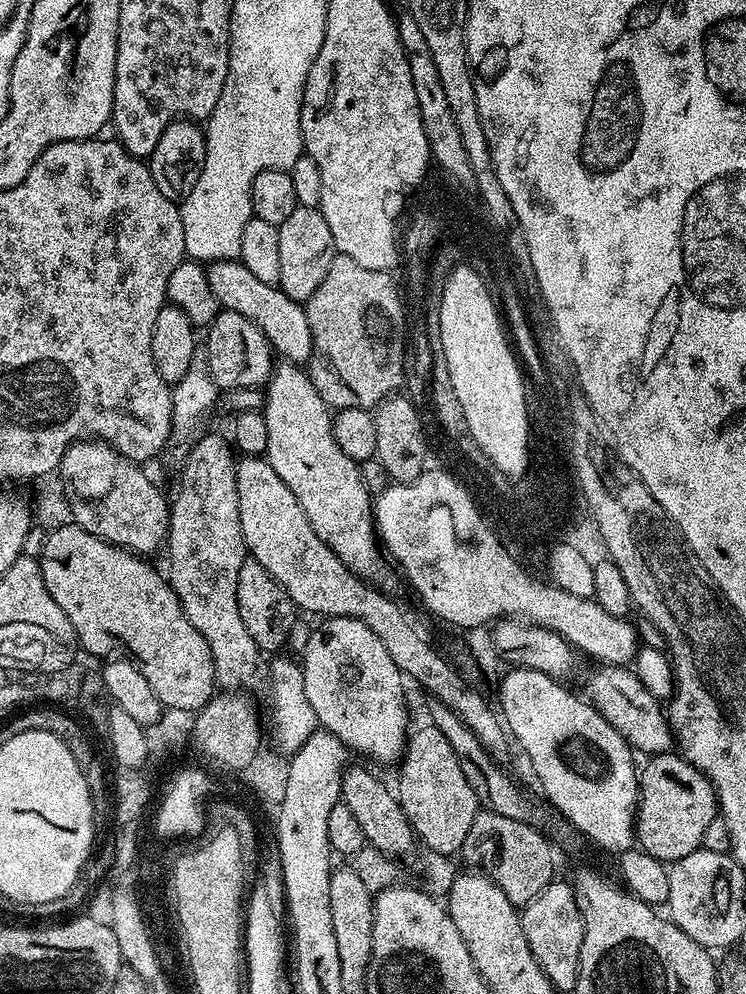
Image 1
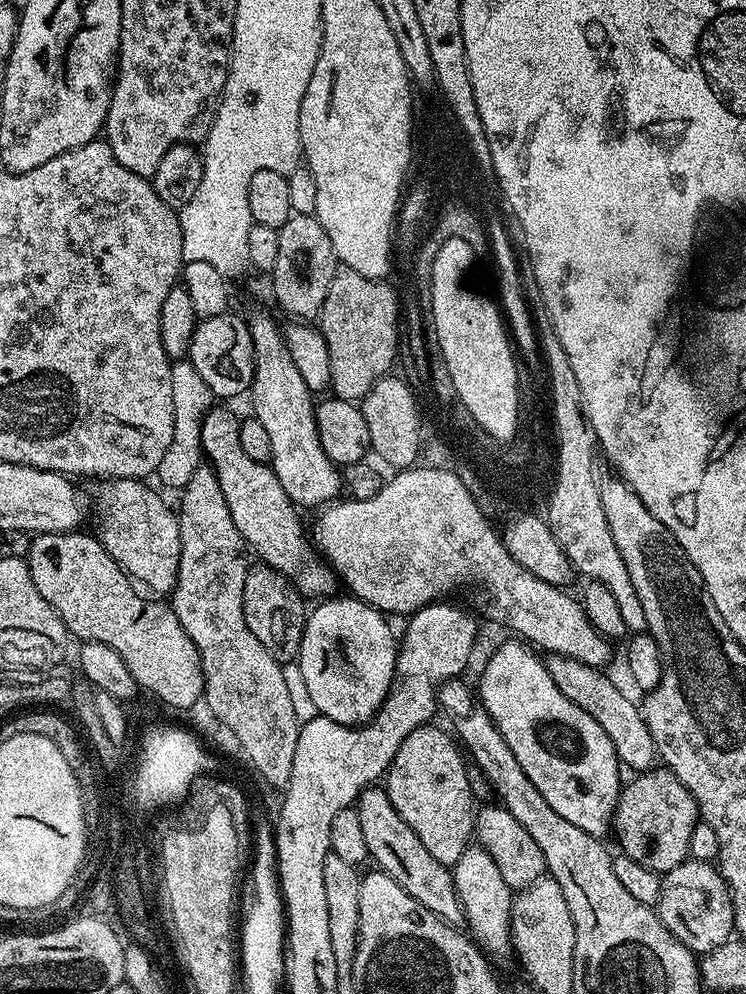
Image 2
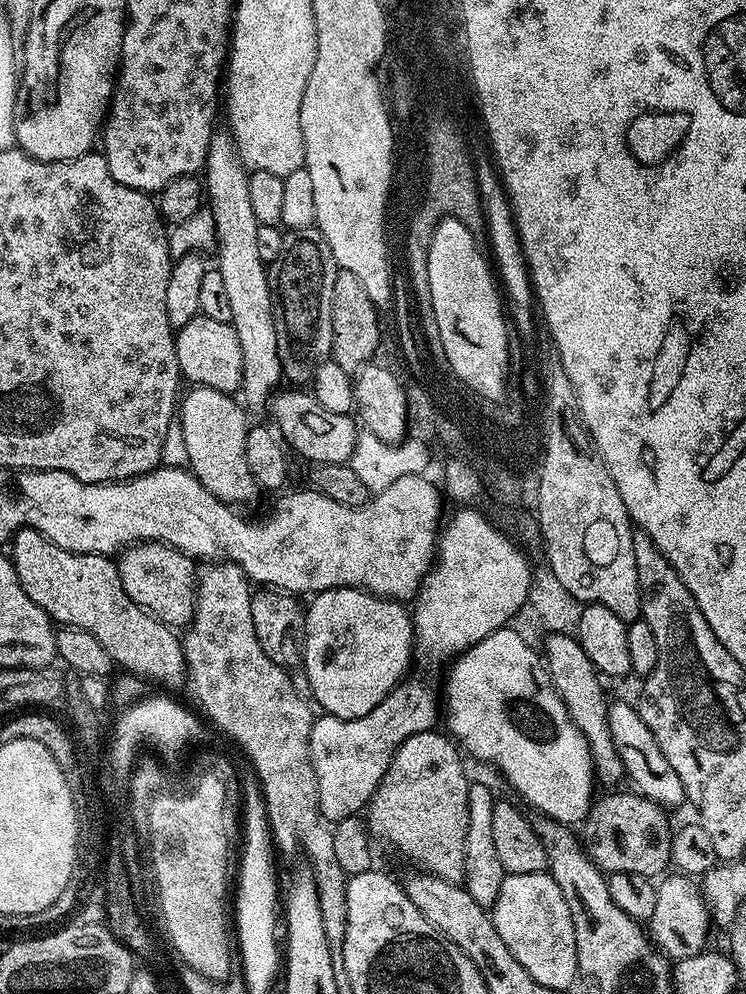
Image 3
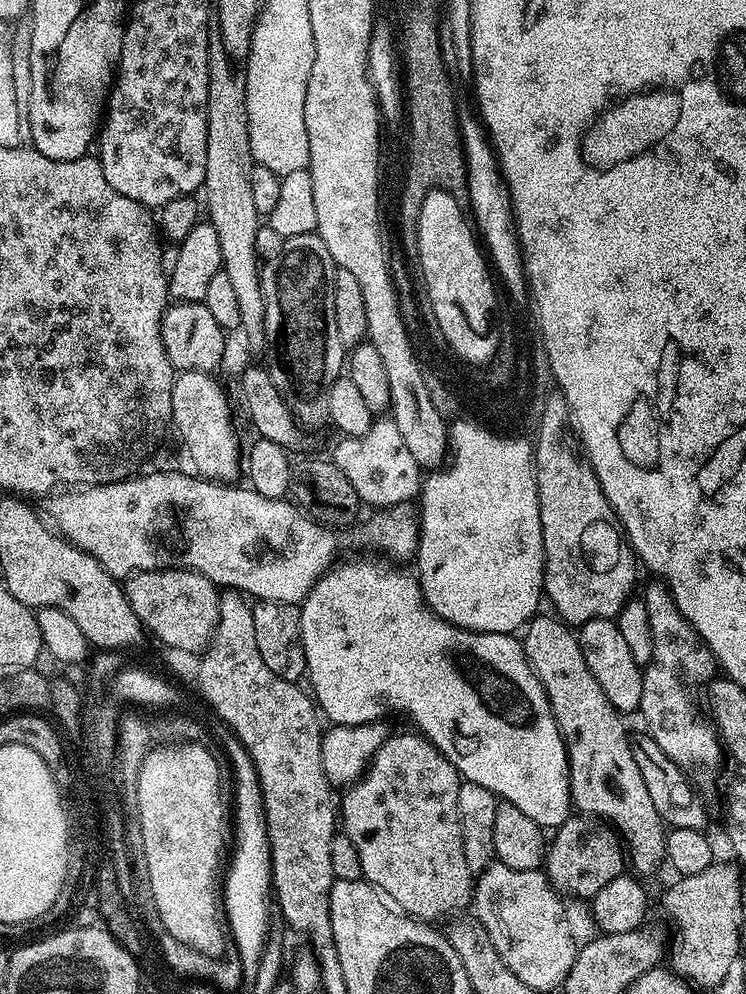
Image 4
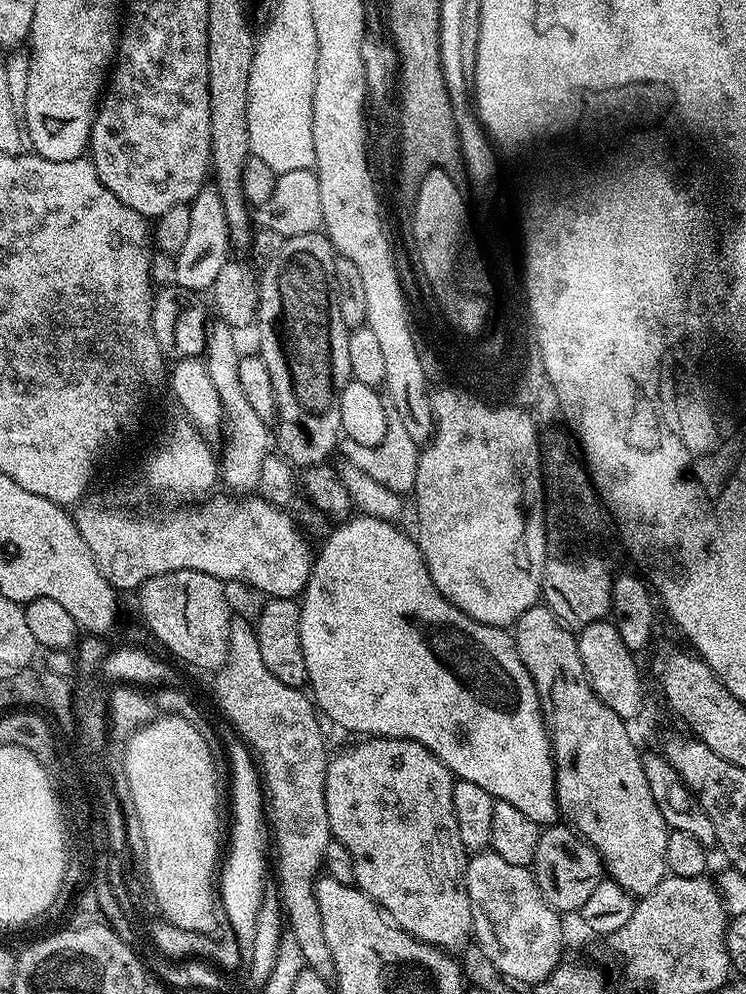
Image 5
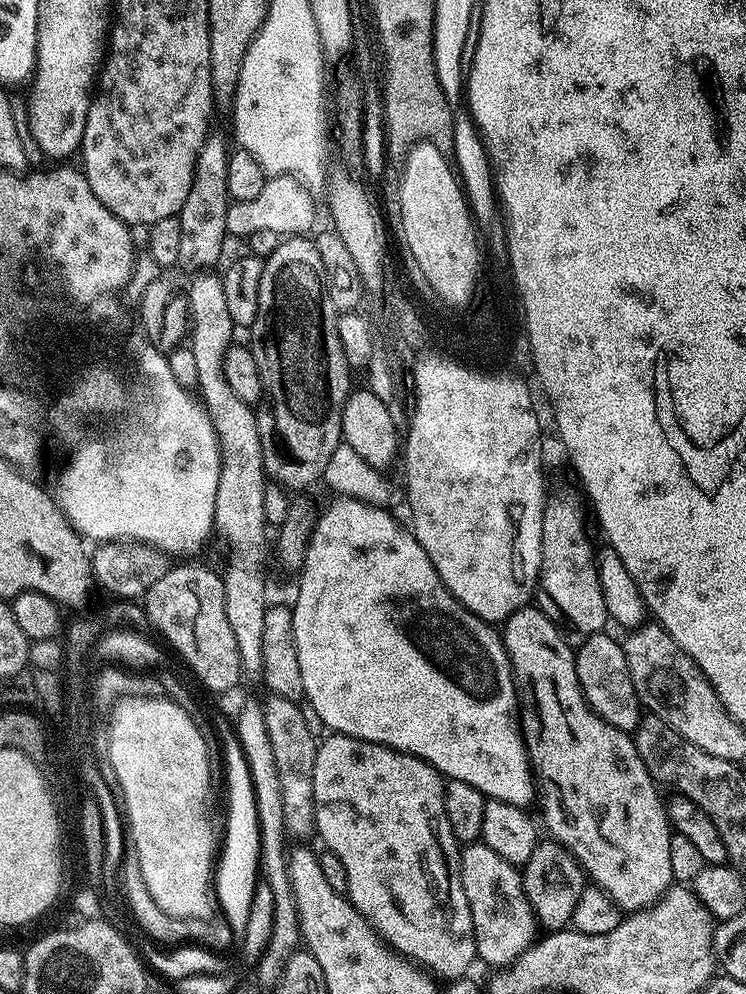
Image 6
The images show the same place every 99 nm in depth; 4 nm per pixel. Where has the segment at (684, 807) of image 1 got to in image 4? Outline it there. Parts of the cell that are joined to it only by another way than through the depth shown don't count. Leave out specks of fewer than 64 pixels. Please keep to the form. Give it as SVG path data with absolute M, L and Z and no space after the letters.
M588 814L573 815L561 828L555 829L553 836L556 837L553 840L551 837L546 848L546 875L552 887L565 897L591 898L610 882L610 878L618 878L625 871L626 856L622 851L621 837L603 819Z

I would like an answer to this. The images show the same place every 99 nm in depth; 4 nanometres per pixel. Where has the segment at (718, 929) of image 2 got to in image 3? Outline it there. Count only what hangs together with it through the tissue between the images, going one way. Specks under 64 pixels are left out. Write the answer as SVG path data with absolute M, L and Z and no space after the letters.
M665 875L656 884L654 914L646 921L646 928L657 949L663 952L669 961L675 962L684 956L693 956L705 951L710 913L708 904L704 901L701 885L693 877L671 875Z

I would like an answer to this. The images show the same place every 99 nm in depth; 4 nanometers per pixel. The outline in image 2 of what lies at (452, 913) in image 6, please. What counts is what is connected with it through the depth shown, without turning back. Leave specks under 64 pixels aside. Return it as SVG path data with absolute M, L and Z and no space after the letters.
M432 722L421 724L398 746L398 754L394 754L386 773L386 791L390 802L394 802L394 810L406 818L422 846L426 846L438 862L451 866L462 858L474 836L472 784L457 741L434 725Z

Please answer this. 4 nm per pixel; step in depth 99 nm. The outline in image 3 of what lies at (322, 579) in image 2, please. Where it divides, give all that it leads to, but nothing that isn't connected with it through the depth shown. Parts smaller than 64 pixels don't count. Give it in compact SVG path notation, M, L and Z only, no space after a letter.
M199 386L187 390L189 392L183 393L178 404L178 423L189 454L187 467L222 503L245 506L258 493L256 479L246 466L246 434L250 419L244 413L245 405L235 395L222 390Z

